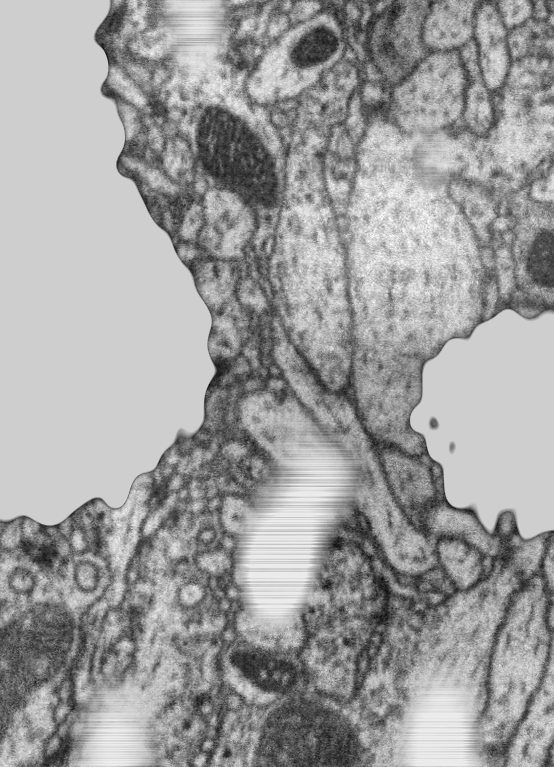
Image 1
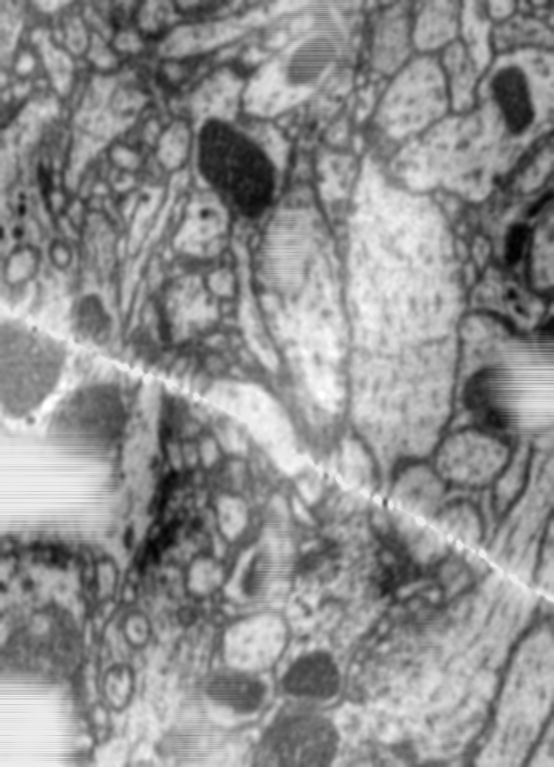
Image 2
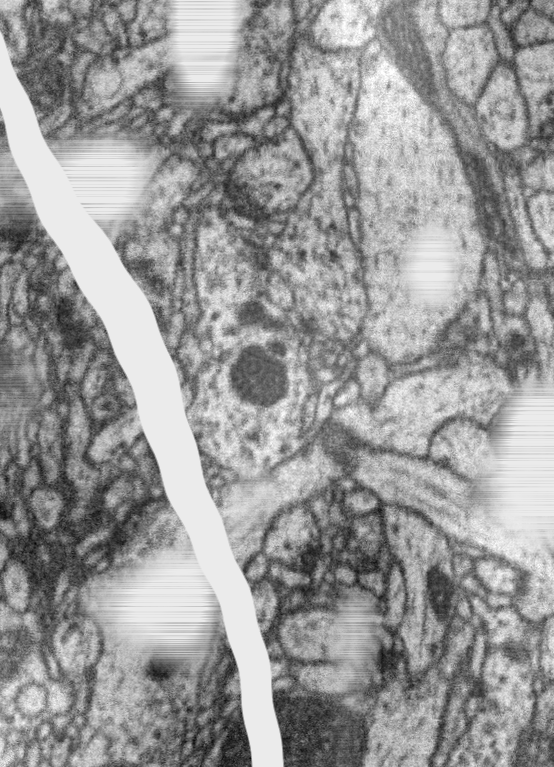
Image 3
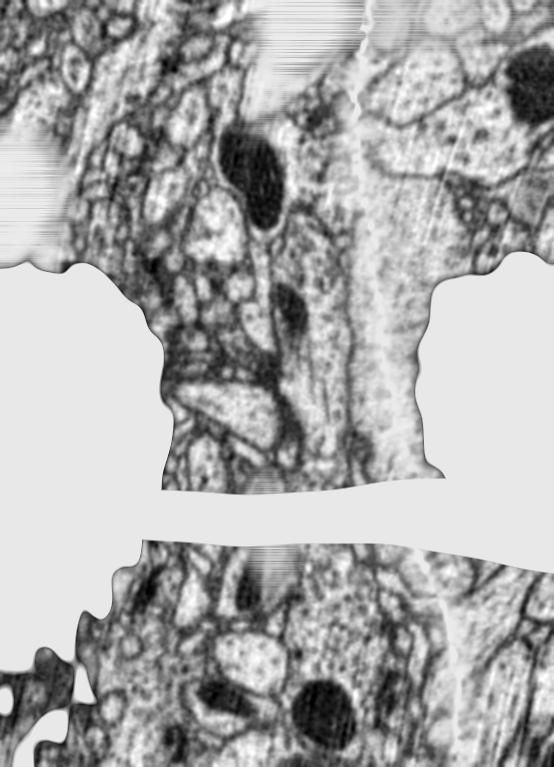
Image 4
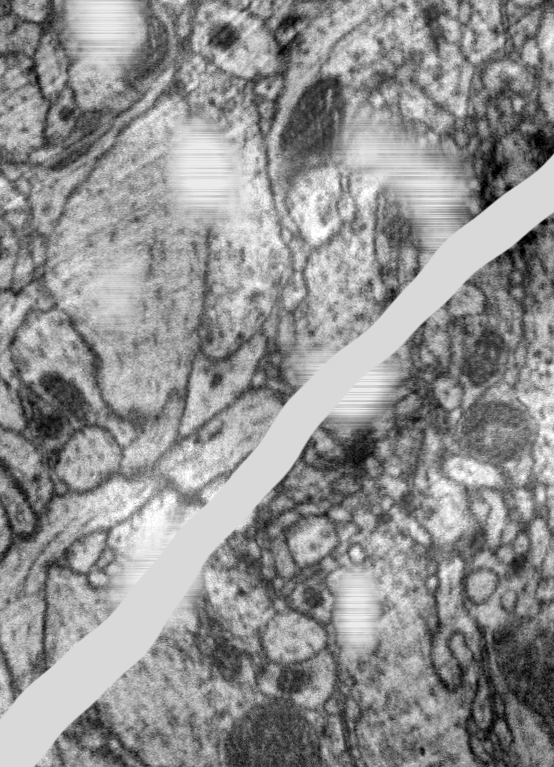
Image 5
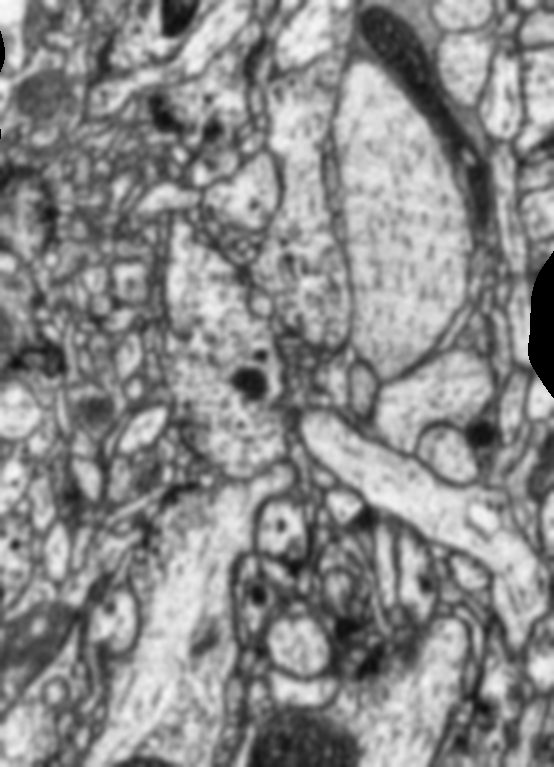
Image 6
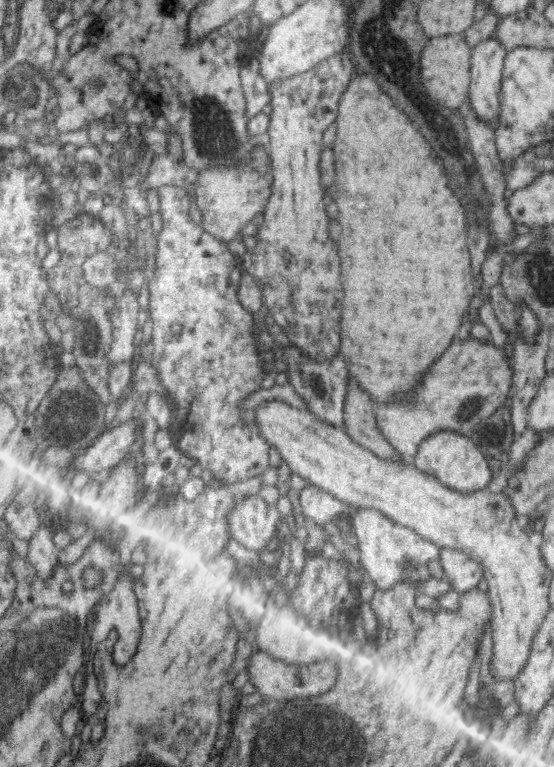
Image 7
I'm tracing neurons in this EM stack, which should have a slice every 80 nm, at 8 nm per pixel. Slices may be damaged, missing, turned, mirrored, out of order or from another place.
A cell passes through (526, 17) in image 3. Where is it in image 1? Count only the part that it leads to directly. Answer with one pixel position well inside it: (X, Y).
(536, 39)

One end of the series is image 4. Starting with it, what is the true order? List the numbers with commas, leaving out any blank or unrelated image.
4, 2, 1, 5, 7, 6, 3

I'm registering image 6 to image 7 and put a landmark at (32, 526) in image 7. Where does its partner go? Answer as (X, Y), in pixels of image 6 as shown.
(48, 507)

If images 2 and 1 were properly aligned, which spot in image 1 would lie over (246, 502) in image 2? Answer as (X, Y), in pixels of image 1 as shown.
(243, 493)

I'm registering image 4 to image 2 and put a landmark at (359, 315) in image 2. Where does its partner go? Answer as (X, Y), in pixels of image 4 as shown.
(359, 318)

